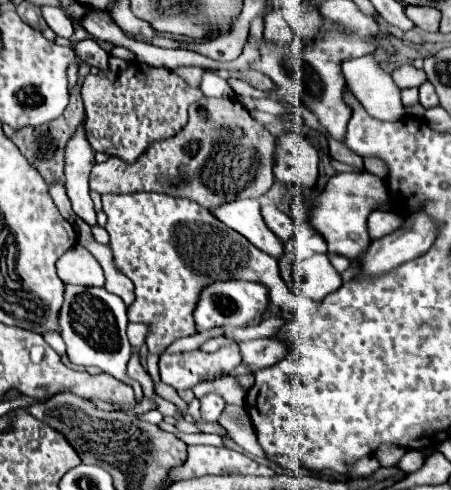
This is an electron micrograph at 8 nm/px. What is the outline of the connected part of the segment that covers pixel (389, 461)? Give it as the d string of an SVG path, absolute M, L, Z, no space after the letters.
M392 446L392 448L380 448L376 450L376 460L380 462L380 466L396 466L400 462L400 458L404 456L404 448L398 448L398 446Z

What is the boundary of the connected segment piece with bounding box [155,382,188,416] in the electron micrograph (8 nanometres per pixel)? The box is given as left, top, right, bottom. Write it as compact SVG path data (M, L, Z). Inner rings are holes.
M159 382L155 383L155 390L159 396L162 396L165 400L174 403L178 410L178 416L184 416L188 404L180 398L177 391L173 387L163 382Z

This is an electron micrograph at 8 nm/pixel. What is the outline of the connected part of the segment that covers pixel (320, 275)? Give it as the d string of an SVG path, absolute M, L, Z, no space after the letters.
M314 254L304 260L304 272L308 288L296 288L298 294L308 296L310 300L322 300L330 292L338 290L342 280L340 274L334 270L334 266L328 260L328 254Z

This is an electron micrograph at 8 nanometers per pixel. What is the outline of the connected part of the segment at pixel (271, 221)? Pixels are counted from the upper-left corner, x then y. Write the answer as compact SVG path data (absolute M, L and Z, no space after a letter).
M264 202L264 204L262 204L262 216L264 216L266 226L268 226L282 242L288 242L288 240L290 240L294 226L292 226L292 218L290 218L286 212L278 210L276 204L272 204L272 202Z

